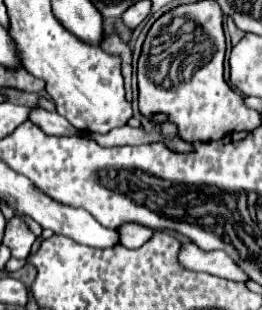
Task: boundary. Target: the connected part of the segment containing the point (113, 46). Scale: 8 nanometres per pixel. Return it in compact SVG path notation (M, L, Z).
M116 33L114 35L104 35L100 47L112 55L122 57L122 76L124 79L124 86L126 91L127 101L132 101L132 49L128 47L128 43L124 43Z

